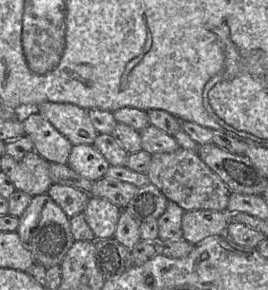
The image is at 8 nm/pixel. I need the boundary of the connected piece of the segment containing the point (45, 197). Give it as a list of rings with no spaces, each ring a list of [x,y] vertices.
[[[47,193],[32,196],[28,207],[19,217],[17,233],[23,245],[31,252],[35,263],[46,268],[60,265],[75,242],[70,218]]]

